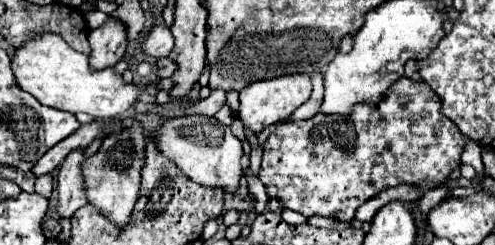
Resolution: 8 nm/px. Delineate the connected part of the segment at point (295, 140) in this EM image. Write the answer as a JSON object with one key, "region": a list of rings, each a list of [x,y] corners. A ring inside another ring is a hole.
{"region":[[[400,77],[386,92],[376,107],[356,107],[352,115],[314,115],[308,121],[280,123],[264,143],[260,165],[260,181],[270,197],[276,197],[286,209],[304,217],[322,215],[338,221],[352,221],[356,209],[378,197],[382,191],[420,181],[444,181],[456,167],[460,167],[460,153],[466,137],[456,125],[441,113],[441,100],[424,81]]]}

